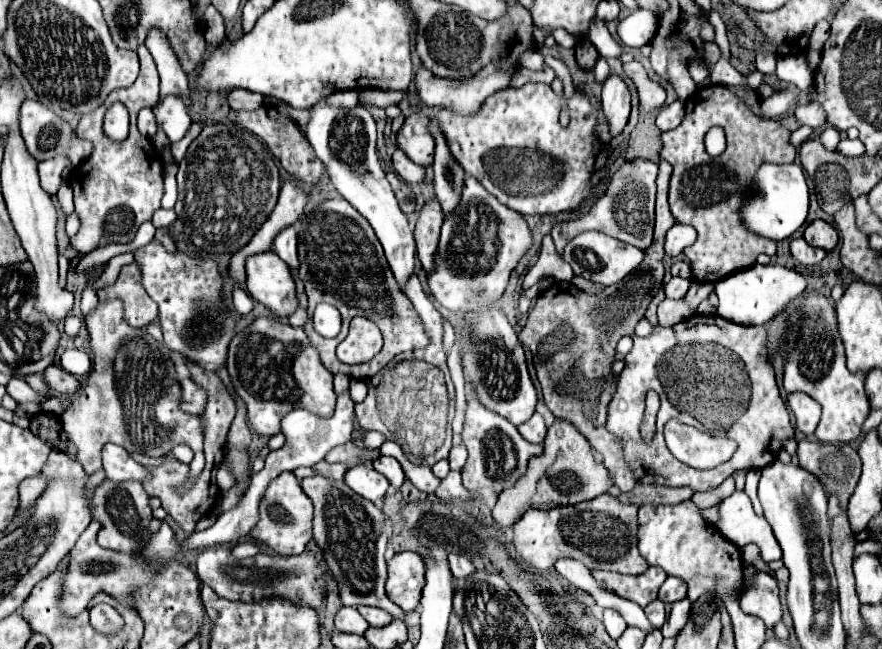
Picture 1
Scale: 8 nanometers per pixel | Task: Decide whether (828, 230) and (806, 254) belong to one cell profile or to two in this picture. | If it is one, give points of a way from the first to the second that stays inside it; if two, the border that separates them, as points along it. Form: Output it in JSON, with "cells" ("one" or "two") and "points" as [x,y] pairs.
{"cells":"two","points":[[803,237],[805,238],[805,241],[808,241],[813,247],[820,247],[821,249],[824,249],[827,252]]}

